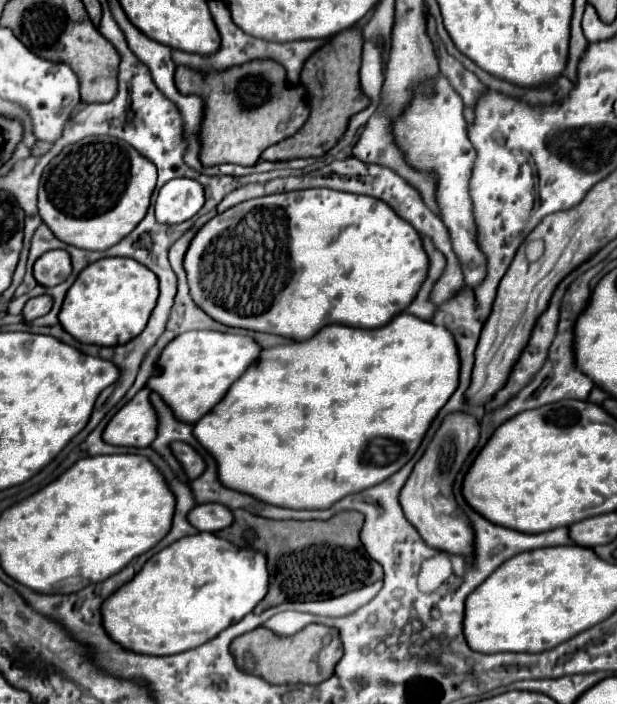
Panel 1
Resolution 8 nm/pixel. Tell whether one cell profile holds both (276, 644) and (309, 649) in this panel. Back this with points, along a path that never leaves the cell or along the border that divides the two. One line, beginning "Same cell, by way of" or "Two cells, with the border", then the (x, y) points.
Same cell, by way of (292, 649)

